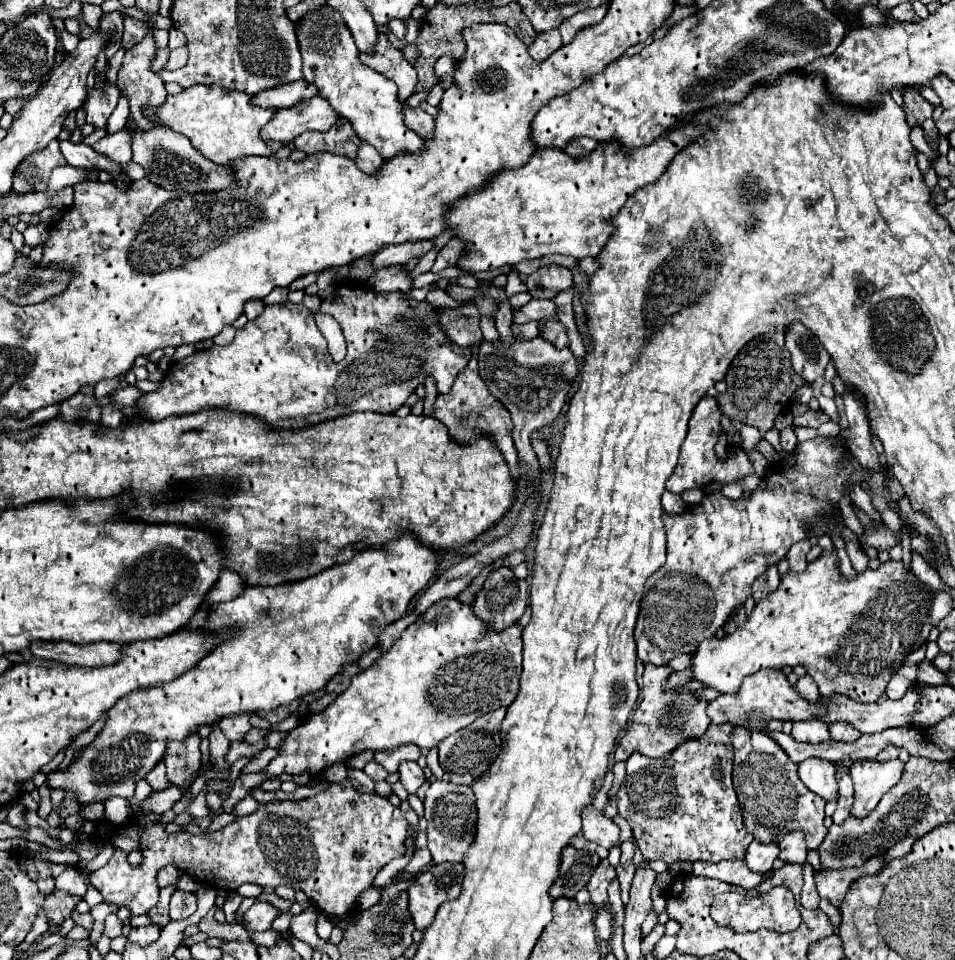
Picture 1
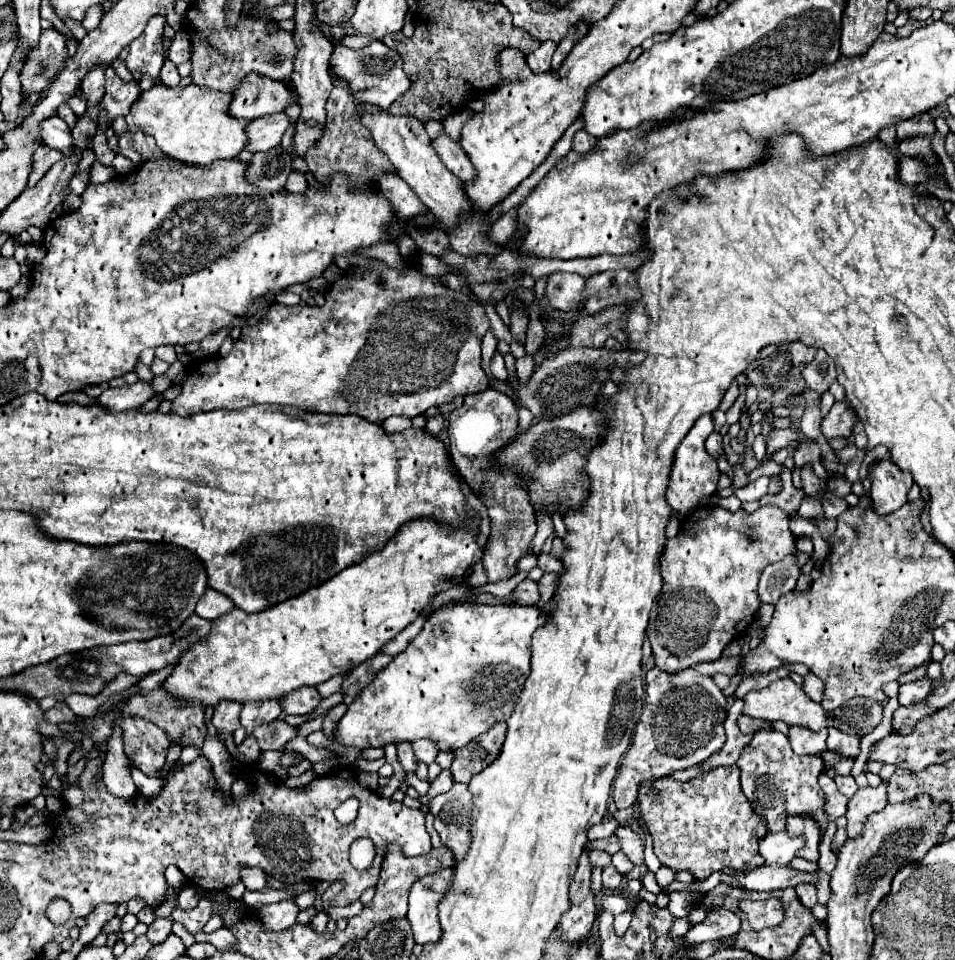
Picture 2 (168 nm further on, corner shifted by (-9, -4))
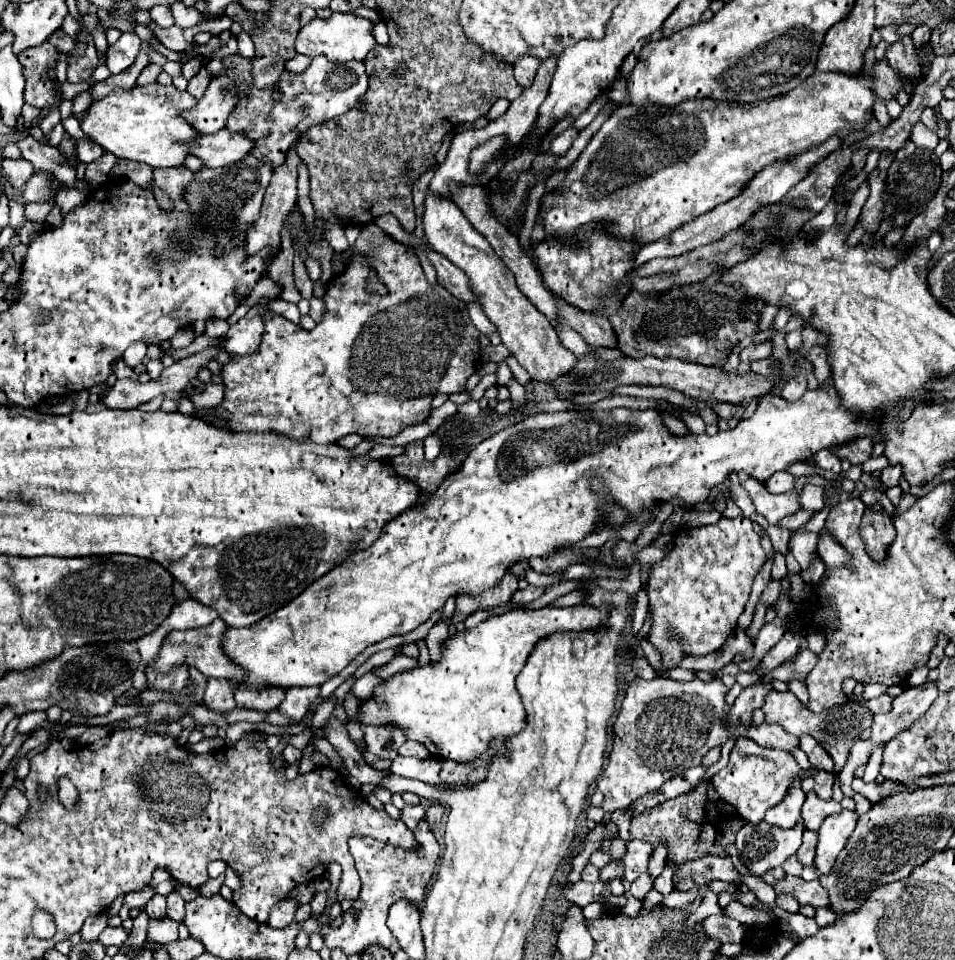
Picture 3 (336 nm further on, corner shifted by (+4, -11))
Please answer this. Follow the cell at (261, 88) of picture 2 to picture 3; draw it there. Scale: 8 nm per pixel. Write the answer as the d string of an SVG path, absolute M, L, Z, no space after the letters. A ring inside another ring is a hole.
M225 76L211 78L205 96L195 108L183 112L187 122L201 134L215 134L227 124L227 116L235 110L235 88Z

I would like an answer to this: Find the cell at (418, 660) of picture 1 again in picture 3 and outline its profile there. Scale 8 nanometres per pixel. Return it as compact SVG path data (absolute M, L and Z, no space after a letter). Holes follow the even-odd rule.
M571 606L571 608L541 608L541 610L511 610L501 616L489 616L471 630L455 632L441 646L441 660L415 666L381 682L369 700L365 700L351 718L361 726L397 726L409 740L423 744L431 756L449 758L455 762L471 762L481 756L491 740L507 740L525 726L525 708L515 688L515 678L525 666L535 644L551 632L563 630L593 630L607 620L607 606Z

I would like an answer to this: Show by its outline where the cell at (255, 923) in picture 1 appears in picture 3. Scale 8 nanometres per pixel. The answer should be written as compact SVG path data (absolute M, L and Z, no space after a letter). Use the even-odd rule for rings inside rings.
M281 900L279 904L275 904L275 908L271 908L267 924L271 928L287 928L293 922L295 910L297 910L297 902L295 900Z

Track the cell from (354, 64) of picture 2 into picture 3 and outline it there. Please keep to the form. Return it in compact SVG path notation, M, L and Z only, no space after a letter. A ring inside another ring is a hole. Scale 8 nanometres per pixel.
M235 54L229 58L223 58L225 66L233 64L235 68L227 72L229 78L235 80L235 84L249 84L249 92L245 98L239 100L239 106L227 120L227 128L231 132L243 132L251 140L257 142L257 146L251 150L253 156L259 160L269 160L273 166L283 164L287 150L293 146L297 138L301 138L311 126L321 124L325 120L331 120L335 116L345 114L351 108L363 108L365 106L365 94L369 92L369 74L365 72L365 64L357 60L349 60L343 64L331 64L327 56L317 56L309 64L309 68L303 74L287 74L279 78L277 86L281 88L281 102L273 102L271 90L259 90L253 86L251 80L251 60Z

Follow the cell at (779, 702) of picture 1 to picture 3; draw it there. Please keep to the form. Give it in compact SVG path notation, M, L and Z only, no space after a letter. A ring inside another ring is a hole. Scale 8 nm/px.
M771 690L767 694L767 700L765 700L761 710L765 714L765 722L767 724L779 724L779 726L783 726L793 736L811 734L831 754L831 758L835 762L835 772L839 772L845 766L845 760L849 756L851 746L855 744L855 740L861 736L863 730L871 728L871 722L873 722L873 714L867 708L863 708L861 704L857 704L857 702L847 702L847 704L823 710L821 714L813 714L789 690L787 692Z

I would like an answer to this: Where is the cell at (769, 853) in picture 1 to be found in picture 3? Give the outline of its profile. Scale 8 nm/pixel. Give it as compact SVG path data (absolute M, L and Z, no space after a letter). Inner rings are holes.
M765 820L759 824L745 824L737 832L739 858L753 876L763 876L799 850L803 832L805 826L801 822L789 830L773 828Z

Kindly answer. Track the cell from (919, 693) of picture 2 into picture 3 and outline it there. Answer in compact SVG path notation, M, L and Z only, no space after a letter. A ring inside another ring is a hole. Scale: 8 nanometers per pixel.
M883 694L883 696L877 696L873 700L867 702L867 708L873 712L873 714L881 714L881 712L889 712L891 710L891 696L889 694Z

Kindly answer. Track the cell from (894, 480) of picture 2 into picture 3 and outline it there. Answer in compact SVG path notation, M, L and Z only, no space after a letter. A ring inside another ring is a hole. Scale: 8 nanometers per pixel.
M867 506L861 520L861 538L871 558L875 556L875 560L883 560L887 546L895 538L895 526L891 516L883 508L875 510L873 506Z

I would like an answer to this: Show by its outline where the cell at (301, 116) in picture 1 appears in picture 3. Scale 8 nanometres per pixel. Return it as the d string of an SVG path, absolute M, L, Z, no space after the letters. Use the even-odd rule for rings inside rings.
M223 128L211 136L195 138L191 144L191 154L199 156L207 168L221 168L243 160L253 146L255 142L251 138Z

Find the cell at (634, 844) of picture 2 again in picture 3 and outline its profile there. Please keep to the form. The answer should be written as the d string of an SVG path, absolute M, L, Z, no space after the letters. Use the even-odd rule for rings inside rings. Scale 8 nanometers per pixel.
M641 840L627 842L627 850L625 850L621 862L625 866L625 878L629 882L637 880L641 874L647 872L647 862L649 862L651 852L653 852L651 844L647 844L647 842L641 842Z

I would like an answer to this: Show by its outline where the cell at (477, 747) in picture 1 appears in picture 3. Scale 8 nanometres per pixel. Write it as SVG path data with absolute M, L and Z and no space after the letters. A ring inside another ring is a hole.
M495 742L491 744L491 748L479 756L479 760L473 760L471 764L459 764L455 760L443 760L441 764L441 782L443 784L475 784L481 782L487 774L487 764L493 756L495 750L501 750L503 744Z

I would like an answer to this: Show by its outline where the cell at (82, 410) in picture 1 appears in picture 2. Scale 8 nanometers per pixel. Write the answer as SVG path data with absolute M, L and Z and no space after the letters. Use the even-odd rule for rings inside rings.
M136 381L134 385L122 385L120 389L106 389L100 397L98 403L106 405L112 411L126 411L144 405L150 397L154 395L154 389L150 383Z

